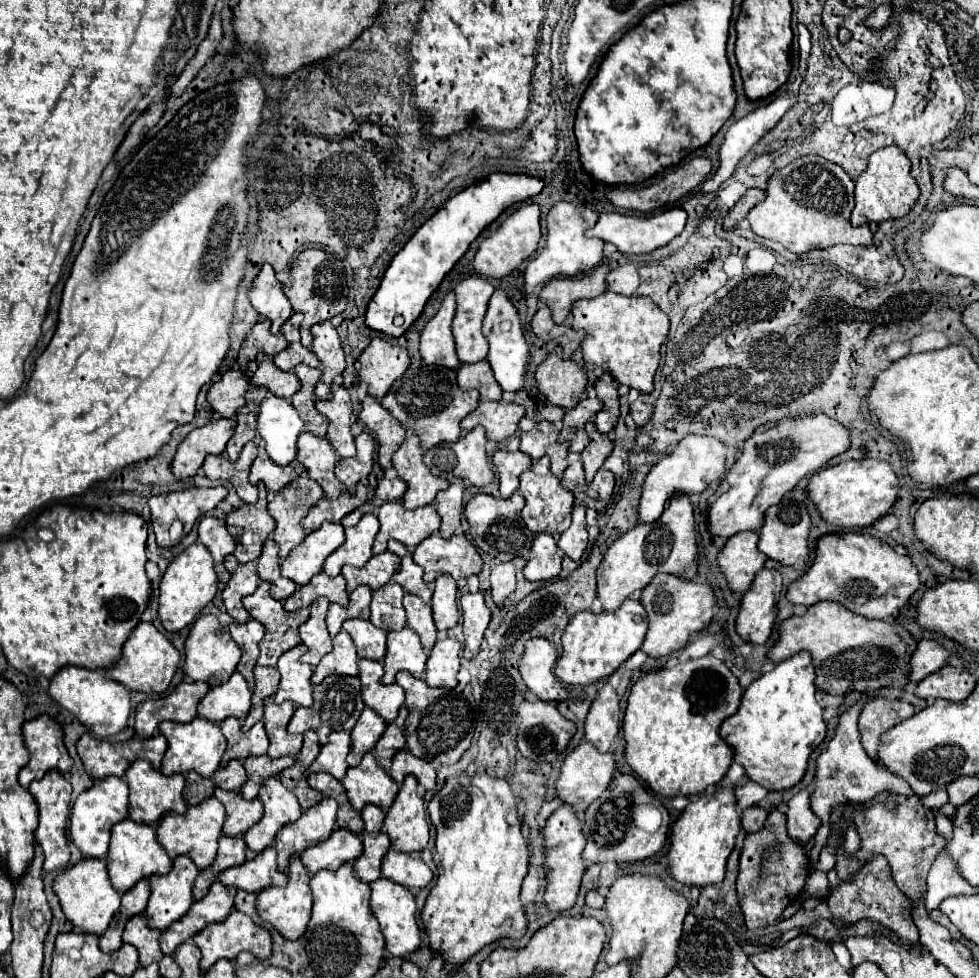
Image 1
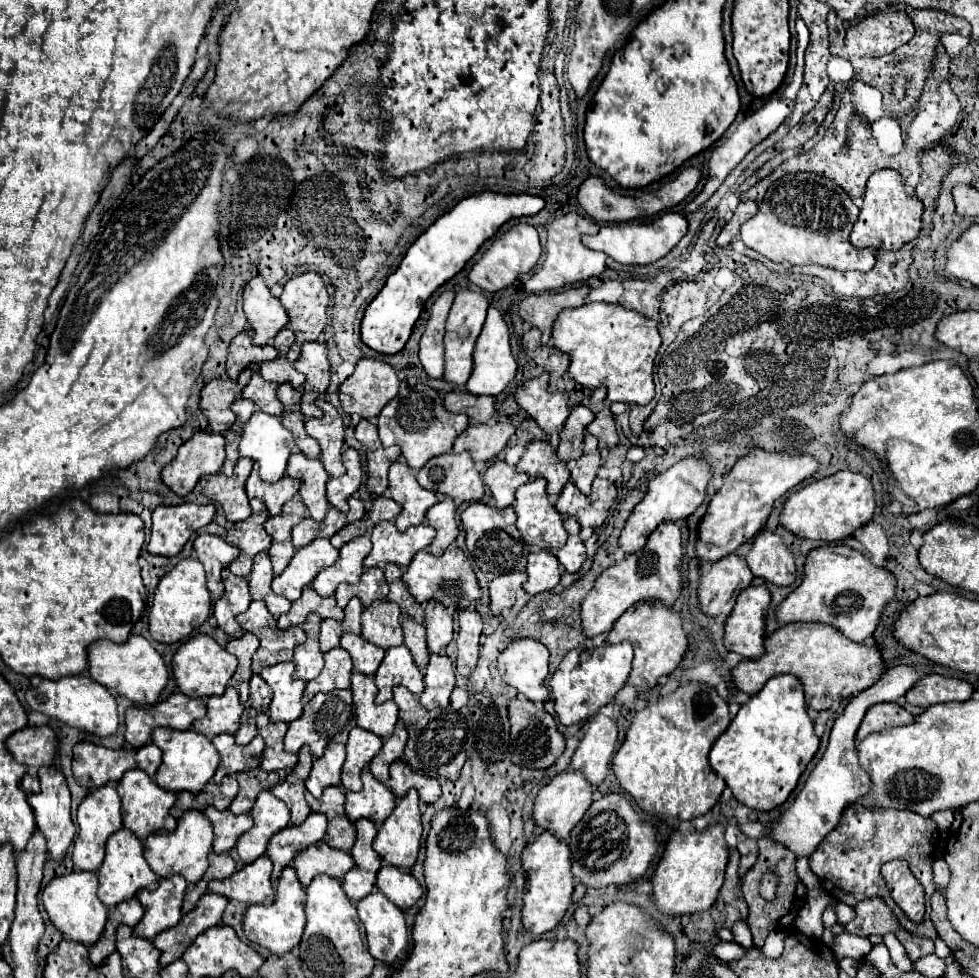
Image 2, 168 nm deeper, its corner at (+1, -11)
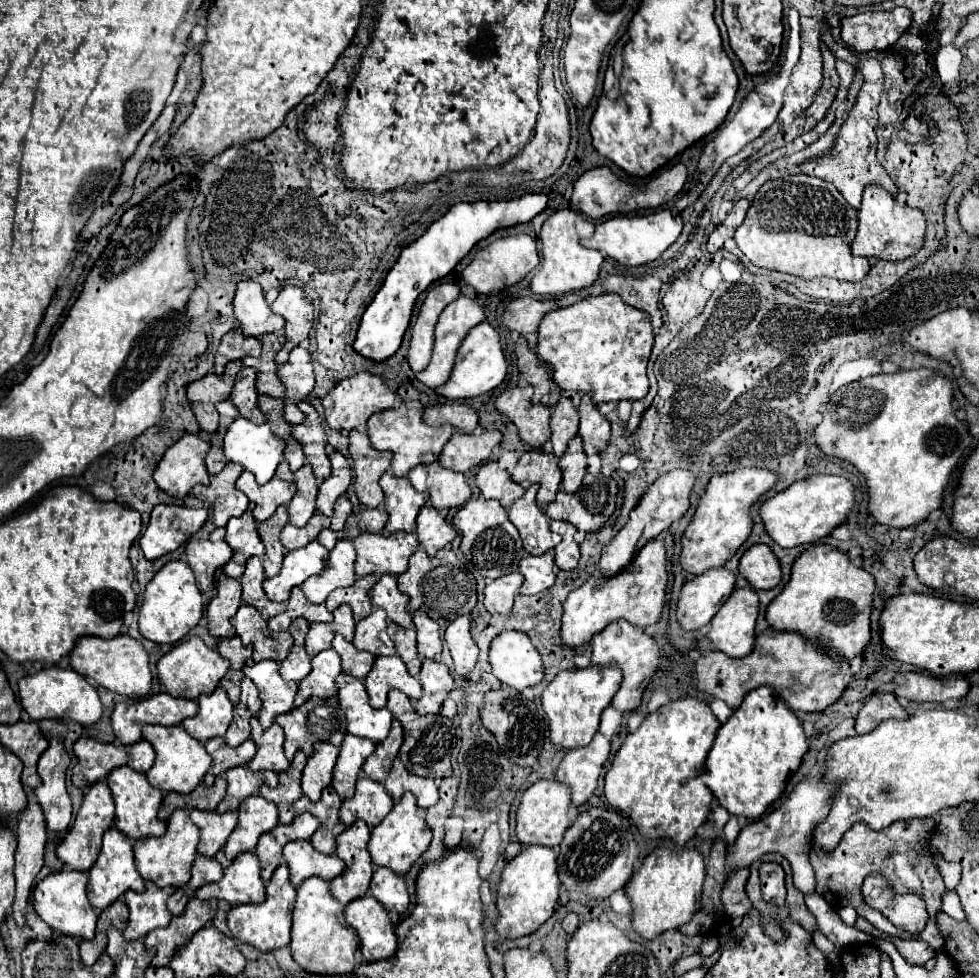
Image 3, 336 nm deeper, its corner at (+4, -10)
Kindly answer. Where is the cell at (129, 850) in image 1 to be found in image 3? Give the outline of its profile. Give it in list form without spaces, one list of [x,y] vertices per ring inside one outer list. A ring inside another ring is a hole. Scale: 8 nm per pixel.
[[[115,827],[107,829],[103,835],[103,849],[99,859],[95,861],[95,865],[89,869],[89,883],[87,883],[87,897],[89,903],[97,909],[103,911],[105,907],[109,907],[113,901],[117,901],[119,895],[123,895],[125,891],[145,891],[145,881],[141,879],[141,875],[135,869],[133,863],[133,843]]]

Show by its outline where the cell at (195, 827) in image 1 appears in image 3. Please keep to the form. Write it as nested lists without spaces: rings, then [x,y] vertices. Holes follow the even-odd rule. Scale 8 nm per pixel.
[[[177,809],[167,821],[167,831],[163,837],[145,837],[141,841],[135,841],[133,845],[135,867],[145,881],[153,881],[157,887],[167,885],[183,887],[189,881],[189,871],[197,855],[197,843],[199,843],[197,825],[189,819],[187,811]]]

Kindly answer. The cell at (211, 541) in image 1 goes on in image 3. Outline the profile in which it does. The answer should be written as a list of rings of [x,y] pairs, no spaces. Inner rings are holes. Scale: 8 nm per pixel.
[[[191,539],[185,547],[187,563],[193,569],[195,577],[201,579],[213,579],[215,571],[223,567],[233,551],[225,541],[201,541],[201,539]]]

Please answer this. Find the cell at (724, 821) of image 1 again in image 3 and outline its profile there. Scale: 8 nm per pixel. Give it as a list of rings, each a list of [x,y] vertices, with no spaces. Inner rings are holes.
[[[657,847],[647,855],[641,867],[629,879],[625,893],[631,901],[631,925],[643,939],[655,939],[657,935],[679,929],[689,923],[699,909],[701,887],[705,879],[705,857],[695,849]]]

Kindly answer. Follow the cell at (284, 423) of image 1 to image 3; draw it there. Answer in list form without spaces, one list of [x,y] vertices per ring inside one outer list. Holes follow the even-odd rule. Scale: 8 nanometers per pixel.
[[[237,417],[229,425],[229,429],[225,433],[225,439],[223,439],[225,459],[233,461],[233,463],[239,463],[245,471],[253,473],[259,485],[271,481],[271,477],[275,475],[277,465],[283,461],[283,449],[285,449],[285,443],[269,429],[267,423],[255,425],[253,421],[249,421],[245,417]]]

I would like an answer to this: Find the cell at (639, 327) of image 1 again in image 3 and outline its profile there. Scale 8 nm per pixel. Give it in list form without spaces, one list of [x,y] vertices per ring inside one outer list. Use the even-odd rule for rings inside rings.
[[[617,293],[585,297],[565,309],[549,311],[537,331],[537,357],[553,367],[553,381],[563,391],[591,393],[591,401],[641,399],[649,391],[645,375],[653,347],[649,313],[623,303]]]

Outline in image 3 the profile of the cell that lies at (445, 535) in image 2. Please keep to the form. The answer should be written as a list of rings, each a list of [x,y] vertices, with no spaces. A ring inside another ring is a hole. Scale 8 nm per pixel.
[[[431,505],[421,507],[419,517],[417,517],[417,531],[415,533],[417,533],[419,545],[427,551],[429,557],[433,557],[445,545],[449,545],[457,535],[455,529]]]

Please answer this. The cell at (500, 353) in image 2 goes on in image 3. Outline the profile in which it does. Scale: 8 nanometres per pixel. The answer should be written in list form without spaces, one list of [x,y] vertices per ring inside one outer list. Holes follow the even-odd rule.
[[[485,321],[477,327],[473,327],[469,331],[469,335],[463,339],[459,351],[457,351],[457,359],[451,371],[449,381],[445,381],[439,389],[435,389],[437,395],[443,395],[447,399],[471,399],[477,395],[483,395],[487,391],[491,391],[493,387],[497,387],[507,373],[507,363],[501,351],[501,343],[499,343],[499,335],[497,331]]]

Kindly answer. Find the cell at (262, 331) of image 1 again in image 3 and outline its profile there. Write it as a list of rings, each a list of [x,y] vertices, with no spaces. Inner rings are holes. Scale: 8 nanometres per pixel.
[[[235,327],[221,339],[221,345],[215,355],[215,373],[223,375],[223,369],[229,361],[243,359],[247,355],[259,355],[259,353],[261,353],[259,339],[243,337],[243,331],[239,327]]]

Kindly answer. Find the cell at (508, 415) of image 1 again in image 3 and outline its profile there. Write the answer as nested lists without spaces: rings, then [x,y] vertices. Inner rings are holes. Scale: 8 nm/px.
[[[455,431],[447,441],[447,445],[443,447],[437,463],[453,471],[467,473],[485,463],[499,443],[501,443],[501,431],[483,431],[479,435],[467,435]]]

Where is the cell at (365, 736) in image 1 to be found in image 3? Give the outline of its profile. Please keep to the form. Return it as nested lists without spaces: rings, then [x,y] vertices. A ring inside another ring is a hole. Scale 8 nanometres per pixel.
[[[349,733],[345,735],[339,747],[339,759],[333,775],[333,789],[341,799],[353,797],[357,777],[361,775],[361,767],[373,751],[375,751],[375,743],[371,743],[369,739],[361,739]]]

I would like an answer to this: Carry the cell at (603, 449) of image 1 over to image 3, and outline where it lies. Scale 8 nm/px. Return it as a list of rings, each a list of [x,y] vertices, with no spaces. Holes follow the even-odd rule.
[[[575,435],[569,441],[569,445],[557,465],[561,467],[561,473],[563,473],[563,479],[561,479],[563,491],[567,491],[567,493],[577,491],[581,487],[585,467],[587,467],[587,457],[583,453],[583,443],[581,443],[579,435]]]

